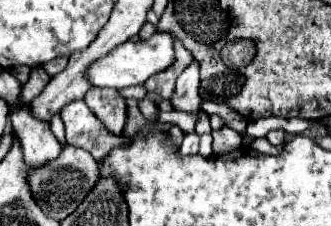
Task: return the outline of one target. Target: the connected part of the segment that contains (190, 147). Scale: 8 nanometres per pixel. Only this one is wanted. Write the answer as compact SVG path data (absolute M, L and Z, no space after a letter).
M186 134L182 146L180 146L180 156L196 156L198 154L198 134Z

